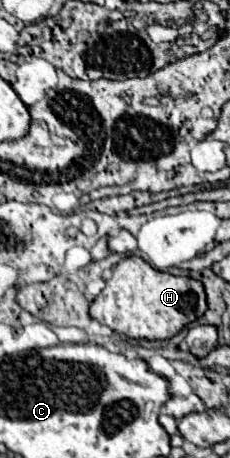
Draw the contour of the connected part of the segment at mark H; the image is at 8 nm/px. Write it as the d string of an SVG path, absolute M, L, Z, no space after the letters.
M129 255L115 269L99 297L91 303L91 317L131 339L169 339L205 313L205 291L191 277L155 271L137 255Z

